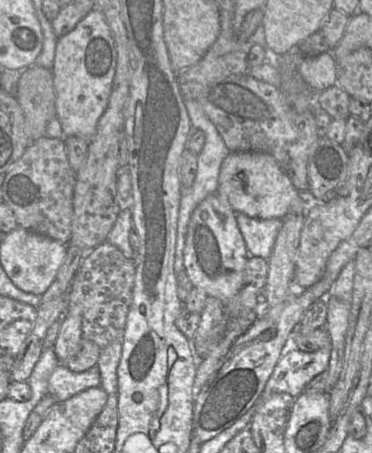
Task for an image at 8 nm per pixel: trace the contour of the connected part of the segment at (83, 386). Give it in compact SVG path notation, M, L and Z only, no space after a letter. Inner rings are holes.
M58 364L48 380L49 394L56 402L65 401L82 391L99 386L101 386L101 377L98 365L75 373L65 364Z

